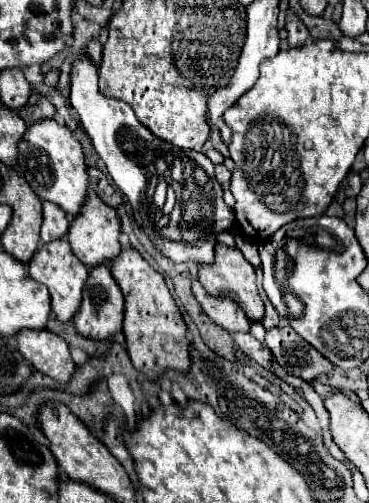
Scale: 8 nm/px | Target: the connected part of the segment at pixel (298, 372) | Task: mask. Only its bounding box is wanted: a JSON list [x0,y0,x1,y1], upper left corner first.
[265,326,333,382]

